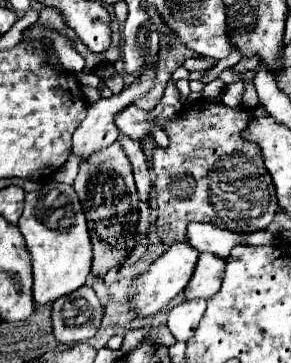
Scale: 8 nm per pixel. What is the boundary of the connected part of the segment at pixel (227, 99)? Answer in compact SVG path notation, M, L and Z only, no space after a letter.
M240 80L240 82L234 82L234 84L230 84L228 88L226 88L226 94L224 94L224 98L222 98L222 104L226 106L226 108L236 108L236 106L240 106L240 102L242 102L242 94L244 94L244 82Z

